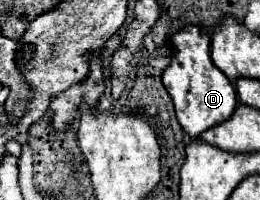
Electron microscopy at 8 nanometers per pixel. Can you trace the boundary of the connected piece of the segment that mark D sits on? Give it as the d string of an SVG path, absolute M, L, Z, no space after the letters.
M198 25L184 27L172 39L176 45L176 53L162 75L162 83L174 101L176 117L178 117L182 129L192 139L196 139L202 131L210 129L212 125L216 125L232 115L232 111L238 105L236 89L234 89L232 81L224 73L220 73L220 69L216 69L216 65L212 63L210 37Z

